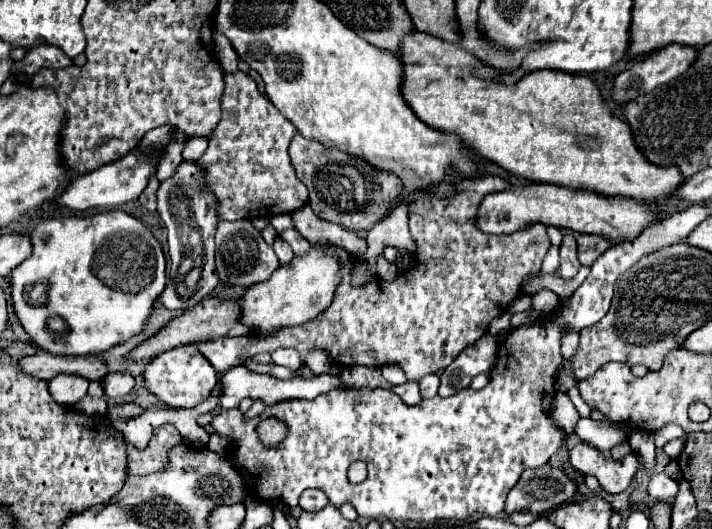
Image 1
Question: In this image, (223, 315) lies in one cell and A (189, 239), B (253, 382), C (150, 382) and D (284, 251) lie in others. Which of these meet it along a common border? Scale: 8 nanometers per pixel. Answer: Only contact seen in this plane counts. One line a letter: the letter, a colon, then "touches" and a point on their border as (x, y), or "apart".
A: touches (194, 305)
B: apart
C: touches (168, 349)
D: apart

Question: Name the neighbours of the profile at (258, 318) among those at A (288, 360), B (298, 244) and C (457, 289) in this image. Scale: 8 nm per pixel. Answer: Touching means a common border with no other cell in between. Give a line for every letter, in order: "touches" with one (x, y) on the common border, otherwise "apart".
A: apart
B: touches (304, 253)
C: touches (319, 312)

